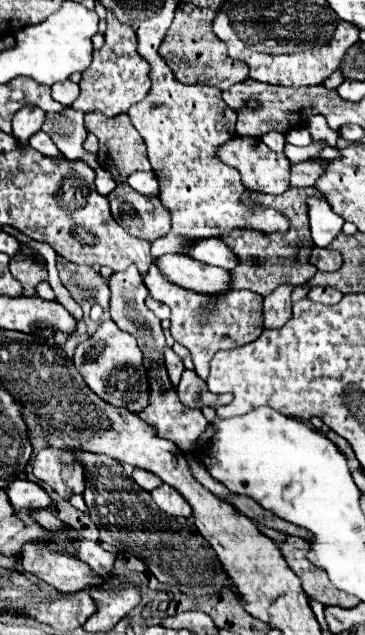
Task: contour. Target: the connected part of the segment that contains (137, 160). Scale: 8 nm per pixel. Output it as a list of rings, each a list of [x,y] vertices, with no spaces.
[[[93,111],[93,113],[85,115],[85,127],[93,135],[97,135],[97,139],[99,139],[97,159],[99,159],[101,167],[107,169],[117,183],[125,181],[127,175],[131,175],[133,171],[151,171],[149,159],[147,159],[147,151],[145,151],[145,141],[137,133],[137,129],[129,123],[129,115],[127,113],[121,113],[121,115],[111,119],[111,117],[105,117],[99,111]]]

